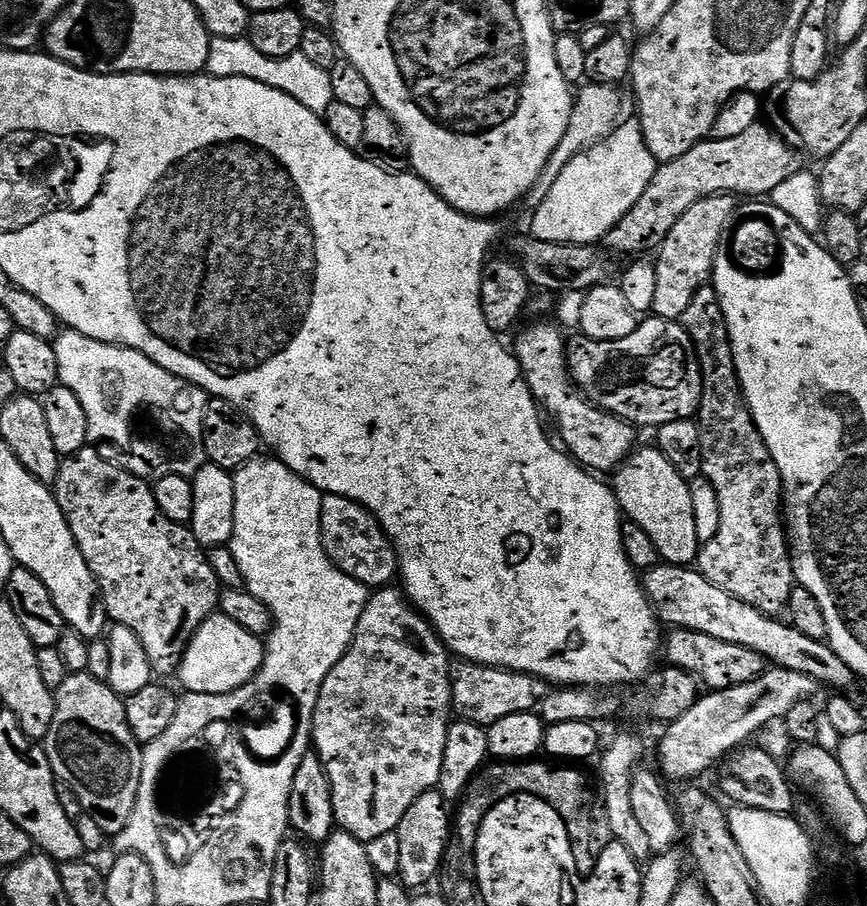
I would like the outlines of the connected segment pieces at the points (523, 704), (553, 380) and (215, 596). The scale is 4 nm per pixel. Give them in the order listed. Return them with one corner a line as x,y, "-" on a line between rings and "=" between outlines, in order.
460,662
452,674
452,711
461,720
490,725
510,718
510,714
536,712
550,691
547,680
525,672
510,672
506,668
491,668
485,664
=
532,322
517,338
516,348
514,344
514,355
520,364
524,380
530,386
534,399
542,402
543,411
552,415
552,420
560,431
559,443
568,455
593,474
615,473
616,469
637,451
637,429
628,421
612,416
603,408
597,408
577,389
572,377
568,375
565,333
555,323
544,323
548,322
=
92,446
61,459
54,491
82,558
96,575
109,621
138,634
157,677
173,675
202,622
217,611
222,591
191,527
170,522
158,510
149,481
111,464

